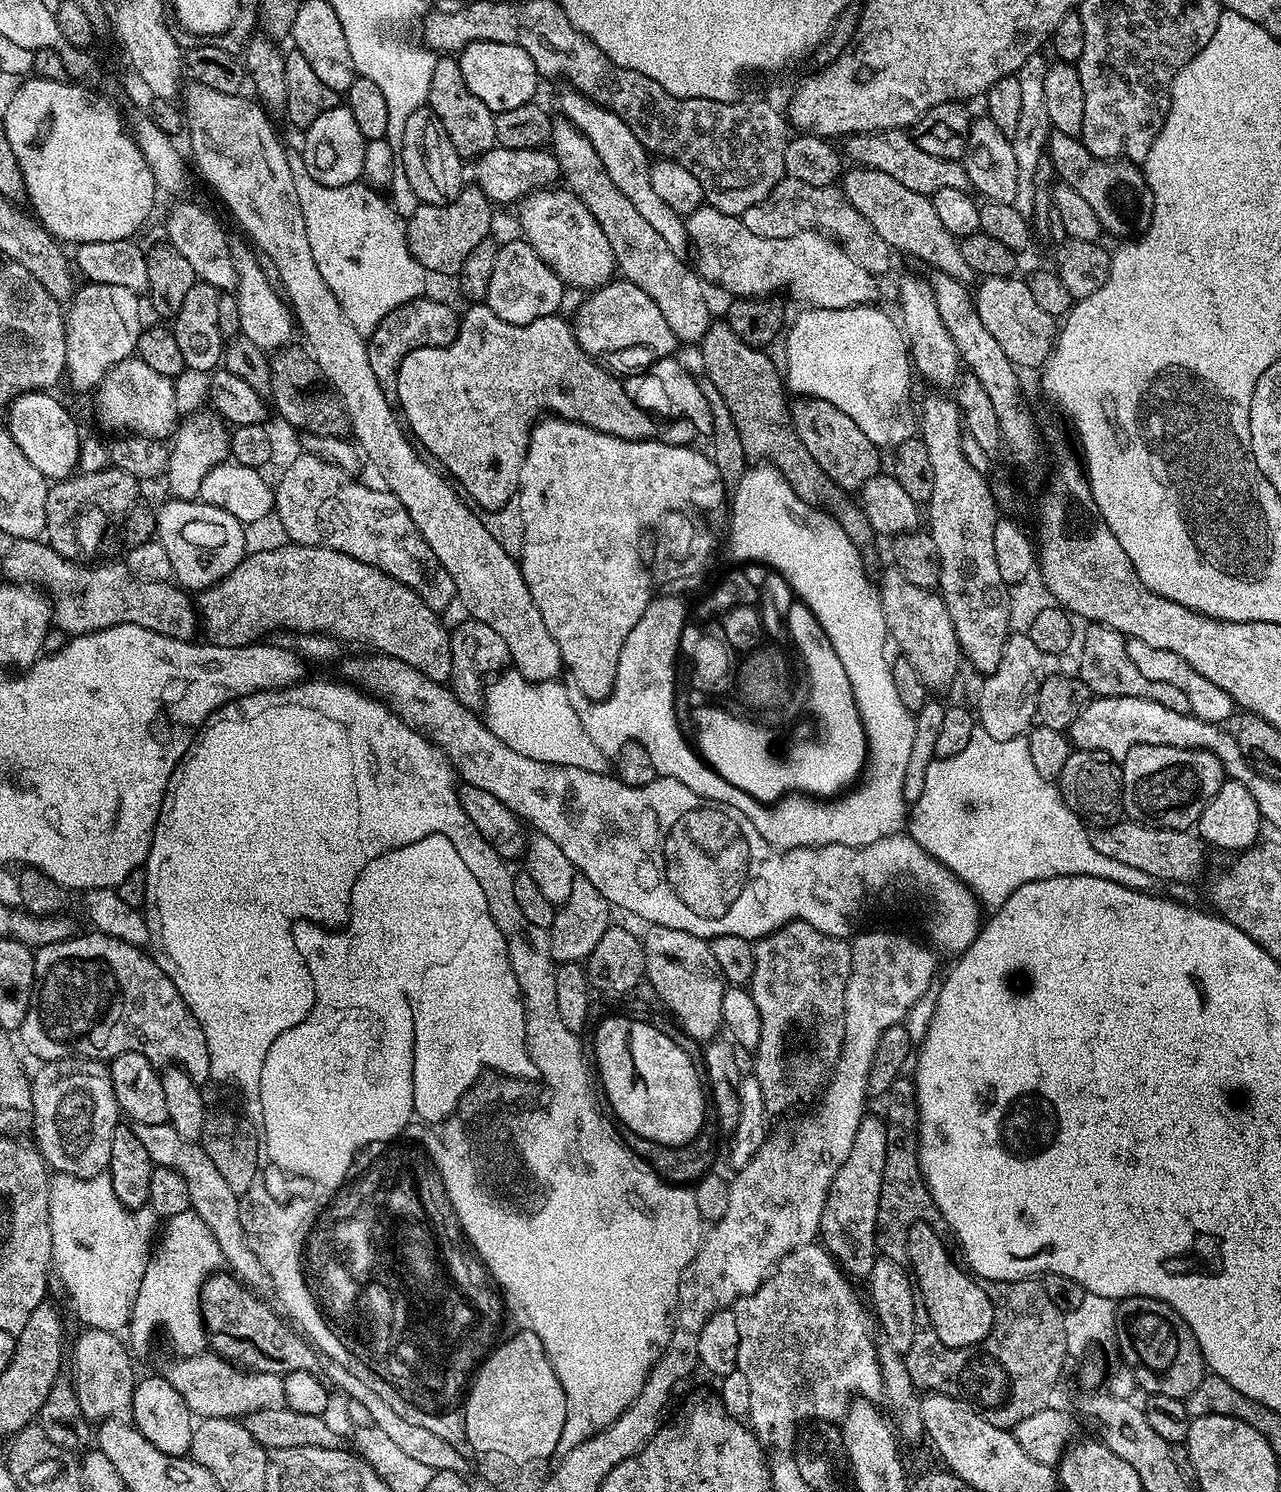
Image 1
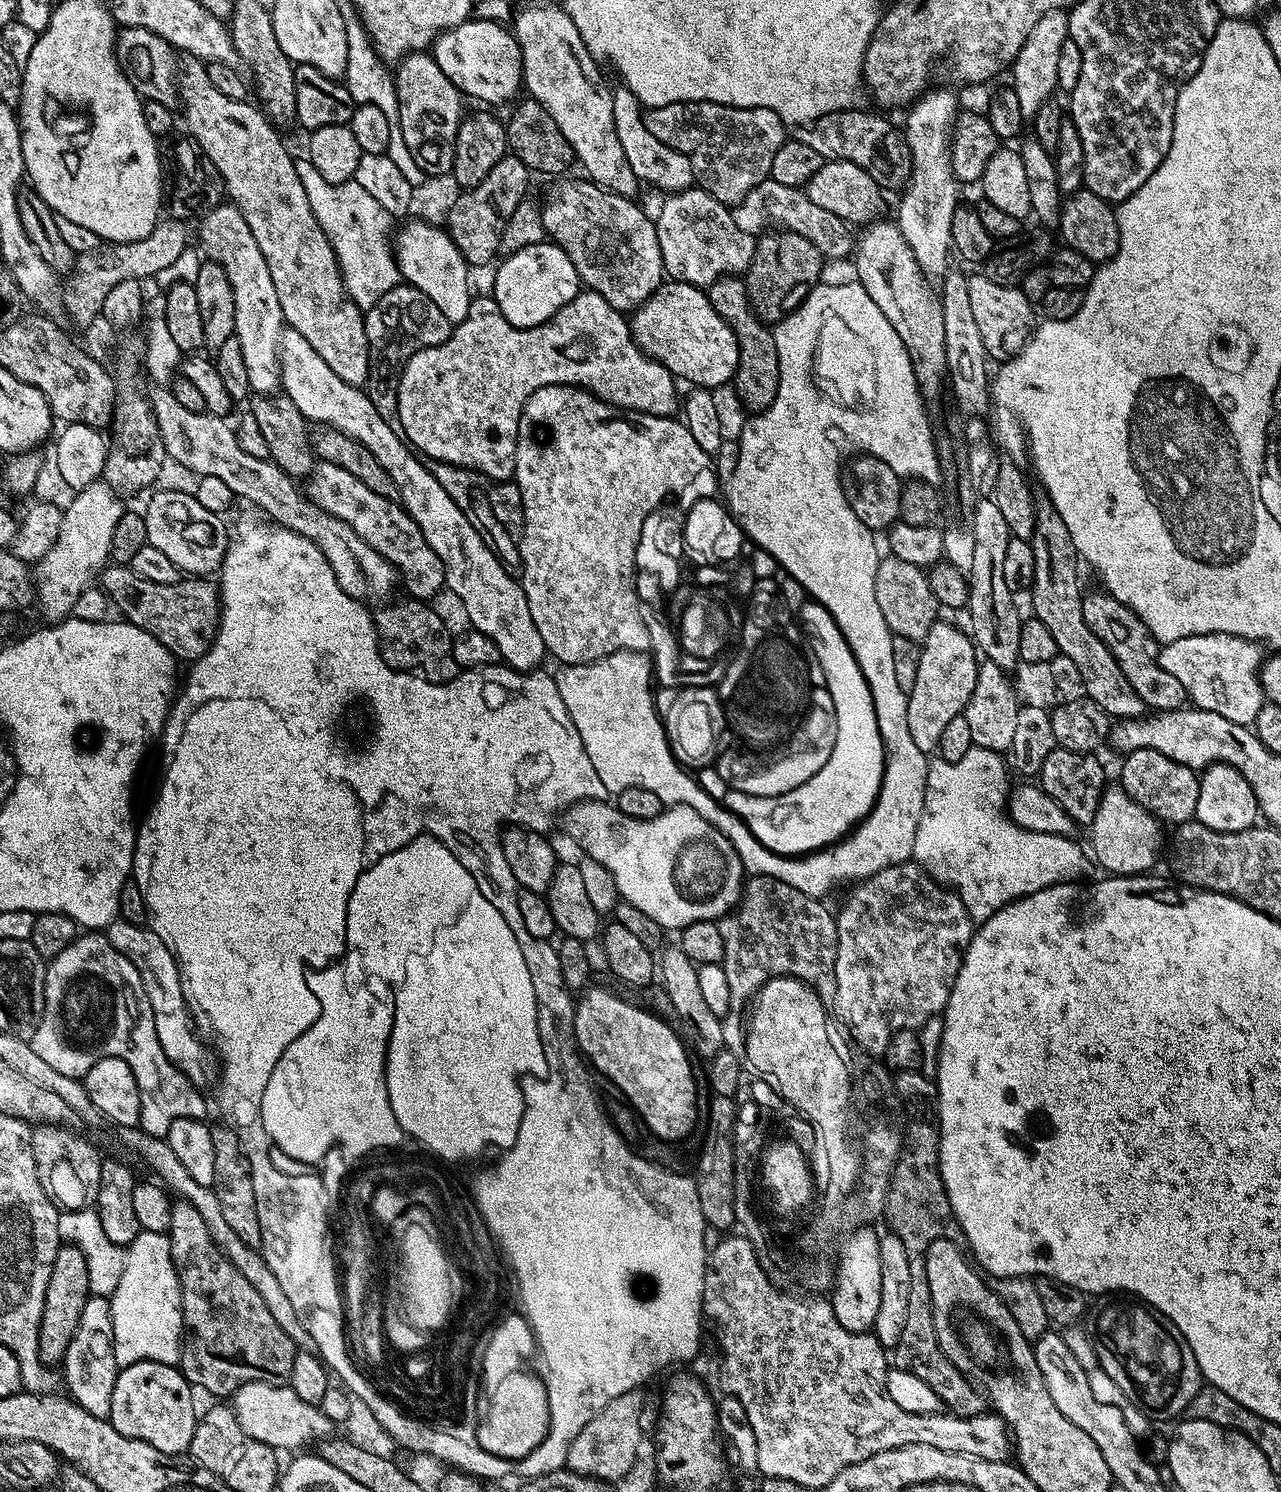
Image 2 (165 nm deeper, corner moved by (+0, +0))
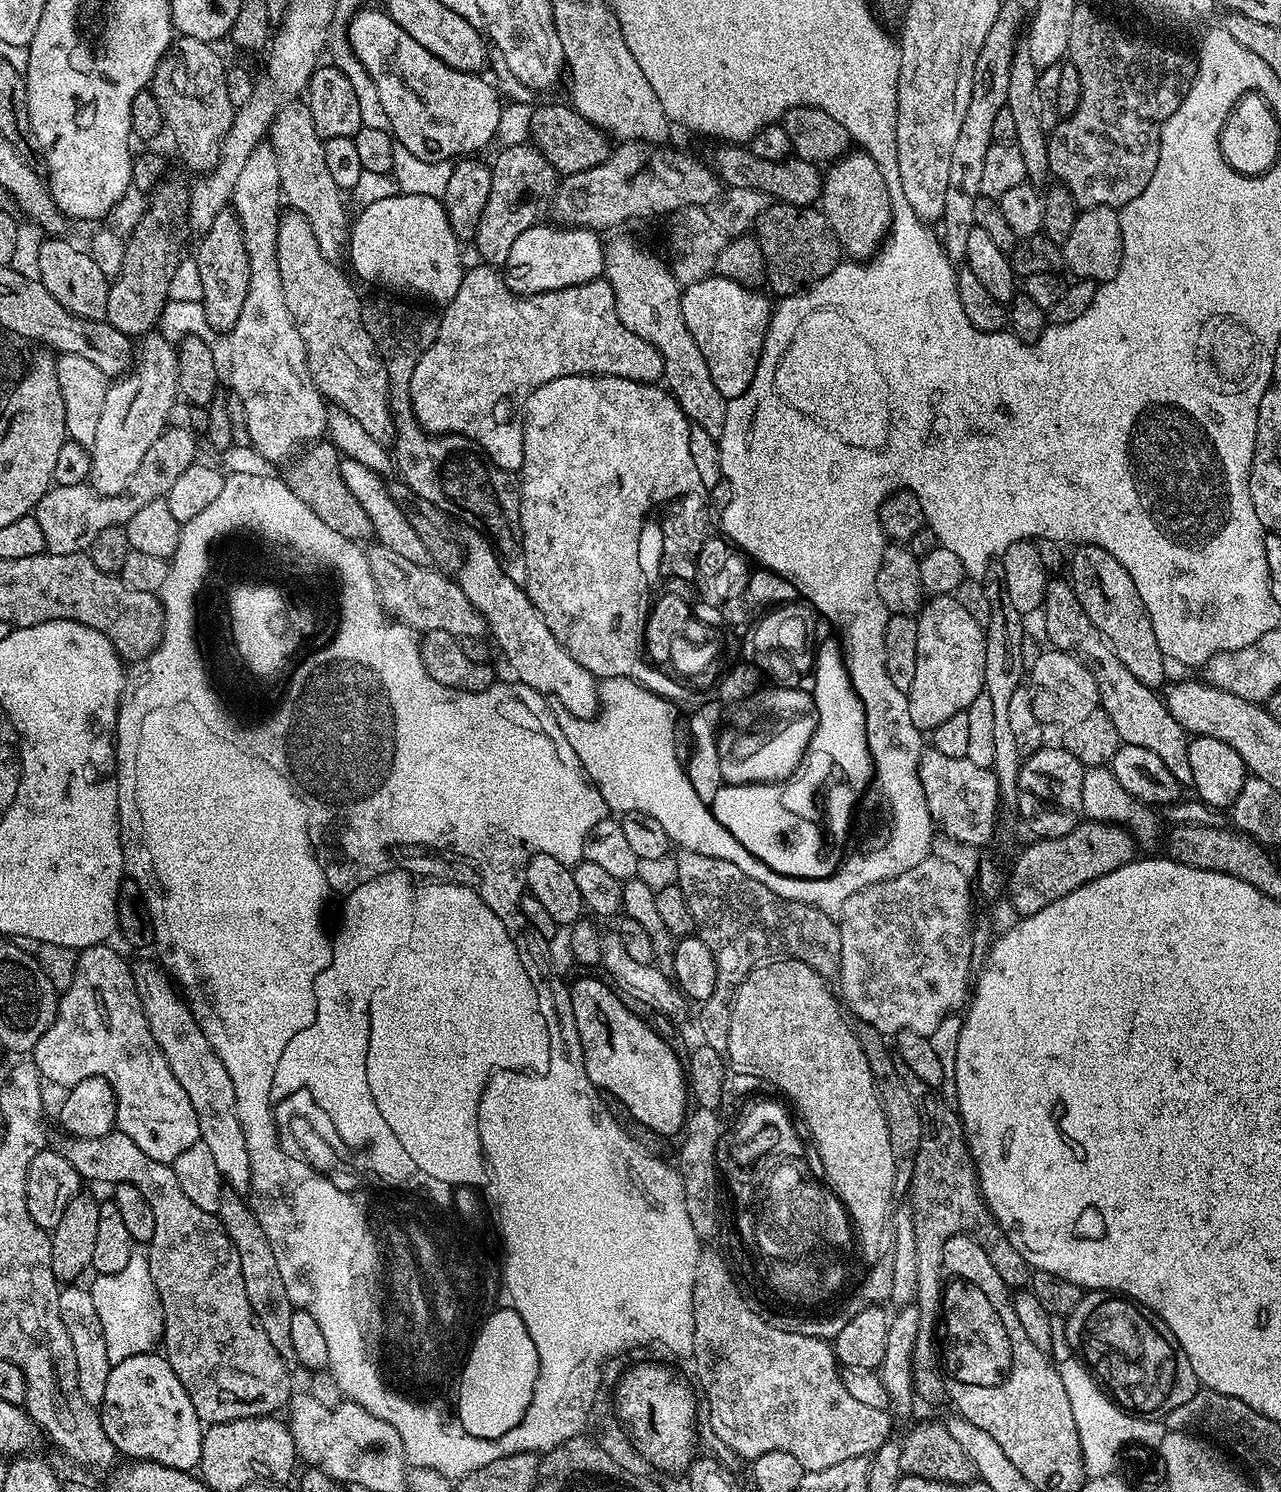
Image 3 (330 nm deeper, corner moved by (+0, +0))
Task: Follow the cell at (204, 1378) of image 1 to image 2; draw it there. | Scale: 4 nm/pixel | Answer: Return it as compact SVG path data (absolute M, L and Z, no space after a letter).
M266 1382L241 1384L237 1392L232 1393L230 1397L230 1407L238 1418L242 1430L246 1430L250 1438L277 1450L300 1448L303 1444L315 1445L331 1437L328 1435L334 1430L334 1424L317 1405L302 1402L302 1398L298 1398L298 1394L294 1394L294 1390L284 1384Z

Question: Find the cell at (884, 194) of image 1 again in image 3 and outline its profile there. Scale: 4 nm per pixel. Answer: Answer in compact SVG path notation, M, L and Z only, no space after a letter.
M720 146L710 159L711 167L717 177L727 187L745 188L746 190L762 190L773 201L790 206L807 208L815 205L820 198L820 187L824 181L821 169L805 160L789 158L778 162L766 162L766 158L758 158L748 146Z

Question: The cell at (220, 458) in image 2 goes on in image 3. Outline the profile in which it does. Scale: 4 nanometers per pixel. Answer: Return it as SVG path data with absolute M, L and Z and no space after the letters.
M378 542L372 546L366 552L368 565L376 583L380 603L384 605L389 616L420 634L430 630L446 630L446 634L457 638L485 635L486 625L482 614L474 610L470 598L462 594L455 579L449 578L435 567L409 562L407 558L394 554L394 550Z

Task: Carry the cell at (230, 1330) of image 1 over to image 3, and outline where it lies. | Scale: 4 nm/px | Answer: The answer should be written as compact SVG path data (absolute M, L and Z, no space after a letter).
M119 1130L107 1132L105 1136L99 1136L98 1138L86 1138L85 1136L68 1138L68 1141L62 1145L62 1151L64 1157L70 1162L70 1166L74 1166L74 1170L80 1176L81 1181L112 1180L111 1182L123 1182L130 1186L138 1186L138 1190L142 1190L142 1195L146 1197L146 1202L150 1202L150 1206L154 1210L154 1238L148 1241L146 1245L146 1255L150 1266L150 1278L154 1278L154 1286L158 1290L158 1298L164 1311L162 1352L168 1364L174 1370L174 1374L182 1382L186 1394L190 1394L190 1402L194 1402L194 1410L201 1422L205 1425L221 1424L238 1418L271 1416L279 1413L279 1408L283 1404L285 1407L289 1403L290 1397L294 1392L294 1389L292 1389L292 1376L288 1373L291 1372L290 1366L278 1354L278 1350L274 1350L274 1346L270 1343L270 1338L266 1338L262 1326L258 1326L258 1318L254 1318L254 1310L250 1310L250 1298L246 1298L246 1285L242 1282L242 1262L238 1262L238 1250L234 1250L226 1230L220 1225L219 1215L194 1206L194 1202L190 1202L190 1198L186 1198L186 1194L182 1194L182 1186L178 1186L178 1178L174 1174L171 1164L154 1162L154 1158L150 1158L150 1154L142 1154L142 1150L138 1150L138 1146L134 1146L134 1141L131 1138L126 1138L126 1134L122 1134Z

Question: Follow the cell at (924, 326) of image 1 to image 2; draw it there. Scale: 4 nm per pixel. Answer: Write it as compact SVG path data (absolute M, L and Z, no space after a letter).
M934 88L925 91L920 99L912 101L907 109L908 117L905 118L904 124L902 123L904 141L908 143L912 159L912 173L902 189L904 197L900 200L900 209L897 210L896 216L894 215L895 224L902 230L902 238L906 238L910 250L914 250L914 258L918 258L918 266L928 278L934 278L934 276L940 278L949 271L948 252L953 251L952 223L954 222L954 210L958 207L958 200L956 200L958 181L952 173L952 163L950 162L952 125L955 124L958 115L956 96L944 88Z

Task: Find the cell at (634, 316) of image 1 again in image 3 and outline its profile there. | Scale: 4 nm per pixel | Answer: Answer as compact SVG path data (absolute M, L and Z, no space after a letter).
M715 274L681 291L682 318L686 318L686 326L690 326L690 334L694 334L706 366L710 366L710 378L722 390L724 400L746 394L750 382L754 382L754 370L758 370L758 358L774 311L773 301L768 301L762 293Z

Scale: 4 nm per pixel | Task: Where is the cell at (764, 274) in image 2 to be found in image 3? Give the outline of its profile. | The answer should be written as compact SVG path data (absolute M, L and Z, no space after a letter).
M774 202L757 218L754 235L762 250L767 287L772 287L780 298L812 287L842 263L838 238L823 211L816 206L803 208Z

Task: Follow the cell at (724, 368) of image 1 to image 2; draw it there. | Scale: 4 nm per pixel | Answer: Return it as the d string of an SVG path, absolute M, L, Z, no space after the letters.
M724 276L708 285L710 306L722 314L722 318L734 330L734 338L738 338L740 353L738 354L738 370L734 381L734 389L740 395L740 400L752 414L759 414L769 408L778 394L778 350L774 346L772 328L761 320L759 314L752 308L748 297L748 286L743 279L734 276Z

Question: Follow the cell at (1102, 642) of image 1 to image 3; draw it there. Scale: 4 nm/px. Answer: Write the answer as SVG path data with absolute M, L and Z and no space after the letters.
M1081 544L1073 552L1076 553L1070 556L1070 583L1074 594L1078 594L1078 602L1082 602L1082 610L1086 610L1086 618L1094 622L1114 654L1122 658L1122 666L1126 666L1142 686L1159 689L1159 684L1165 683L1166 658L1158 646L1158 638L1154 638L1154 626L1150 626L1150 614L1146 614L1142 598L1138 598L1134 578L1130 578L1126 568L1112 554L1102 550L1102 546Z

